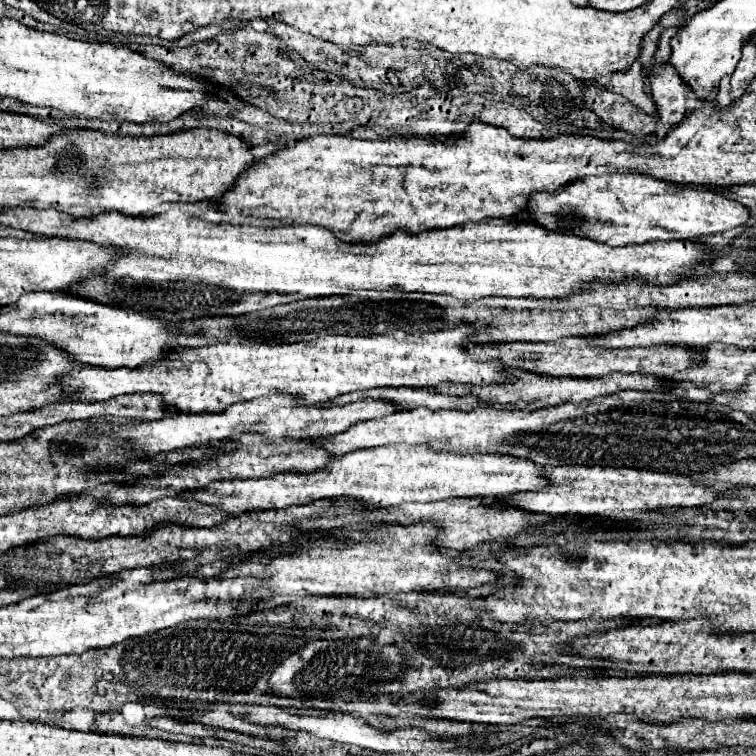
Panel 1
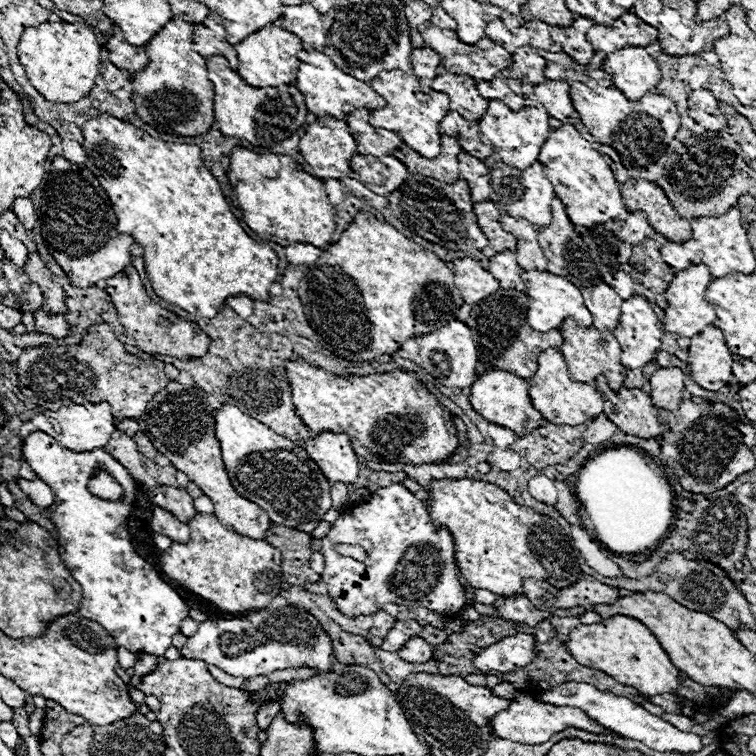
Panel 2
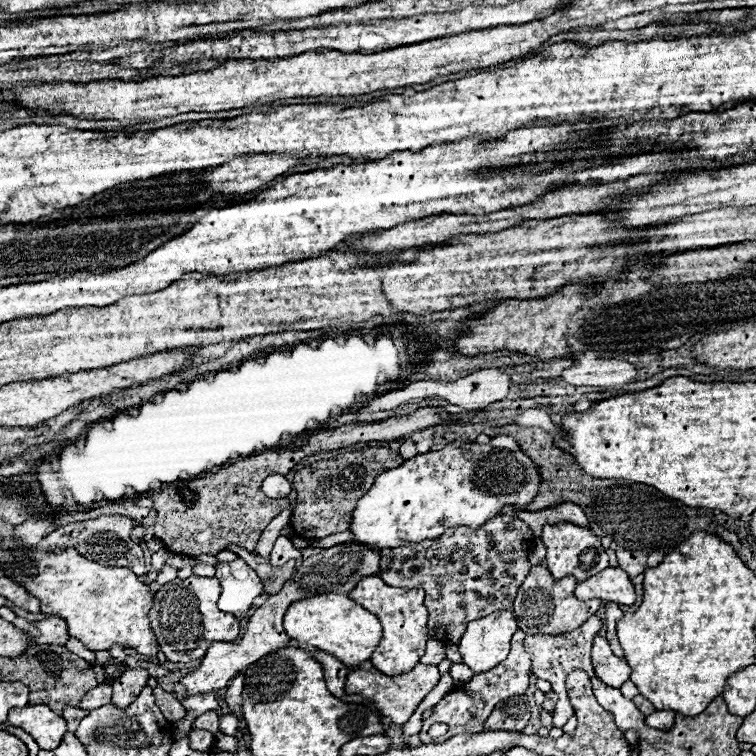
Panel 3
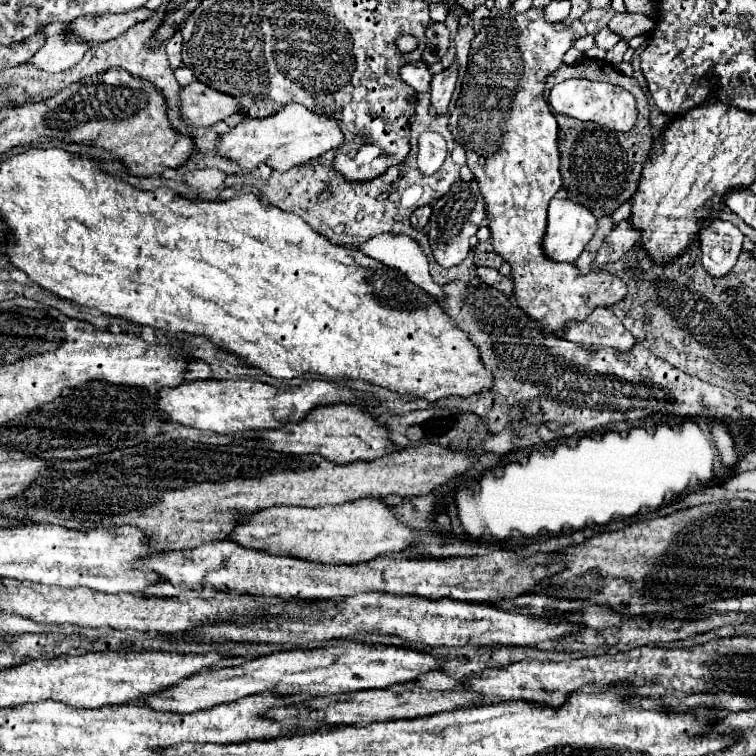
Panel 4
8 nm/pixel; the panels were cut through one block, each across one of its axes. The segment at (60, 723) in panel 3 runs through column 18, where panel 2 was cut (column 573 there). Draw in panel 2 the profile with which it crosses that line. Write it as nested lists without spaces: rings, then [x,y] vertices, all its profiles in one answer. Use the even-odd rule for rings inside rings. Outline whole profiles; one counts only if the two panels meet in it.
[[[518,694],[510,708],[504,712],[498,712],[492,718],[492,726],[494,726],[494,736],[498,738],[506,738],[506,740],[514,740],[520,744],[544,744],[546,740],[552,738],[552,734],[558,734],[566,728],[578,728],[578,730],[586,730],[586,732],[594,732],[594,734],[606,734],[606,736],[616,736],[614,732],[610,732],[608,728],[602,728],[602,724],[598,724],[596,720],[590,720],[590,716],[582,714],[580,708],[554,708],[552,704],[542,704],[532,700],[530,696]]]

